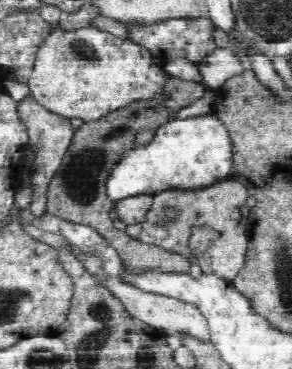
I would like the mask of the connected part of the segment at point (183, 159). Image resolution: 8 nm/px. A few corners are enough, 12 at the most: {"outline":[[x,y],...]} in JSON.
{"outline":[[214,114],[173,119],[109,172],[109,199],[231,178]]}

